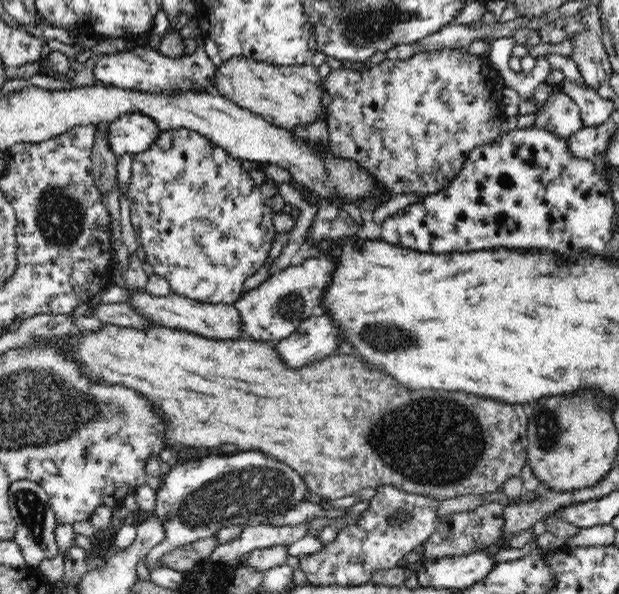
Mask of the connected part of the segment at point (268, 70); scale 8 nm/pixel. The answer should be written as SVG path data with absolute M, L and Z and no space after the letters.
M236 57L234 60L224 61L214 73L213 86L217 88L219 94L229 98L238 106L250 112L262 116L264 120L292 132L296 124L310 124L316 118L324 116L320 98L322 98L322 77L318 73L318 68L309 63L292 66L274 66L272 64L258 62L246 57Z

